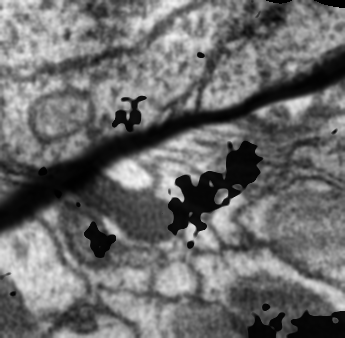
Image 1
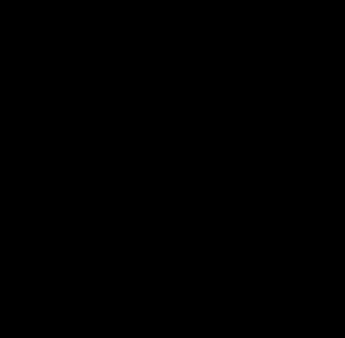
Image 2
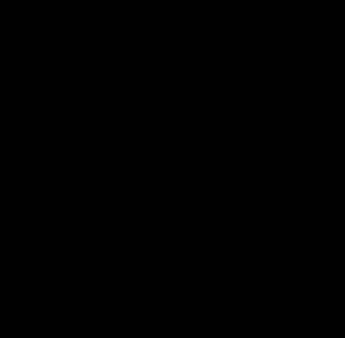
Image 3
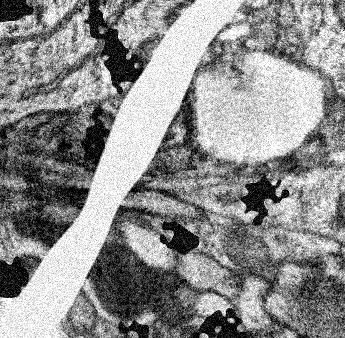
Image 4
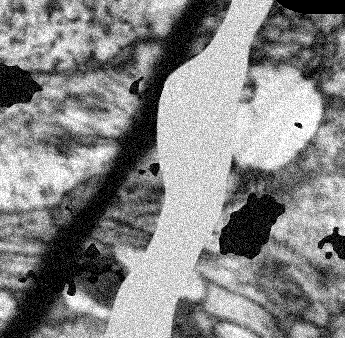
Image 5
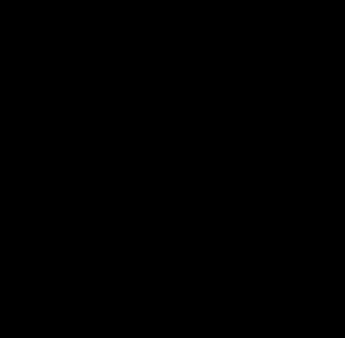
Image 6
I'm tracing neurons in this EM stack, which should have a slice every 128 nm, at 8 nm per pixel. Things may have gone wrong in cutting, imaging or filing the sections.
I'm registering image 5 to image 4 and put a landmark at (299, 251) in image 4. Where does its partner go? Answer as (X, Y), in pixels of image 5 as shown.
(328, 276)

